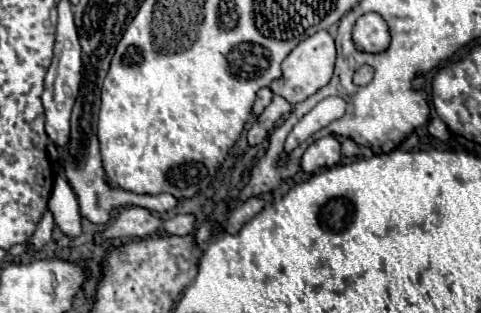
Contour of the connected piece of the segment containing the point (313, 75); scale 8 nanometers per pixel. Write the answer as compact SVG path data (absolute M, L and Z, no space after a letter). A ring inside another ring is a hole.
M328 31L314 33L312 37L308 37L302 43L298 43L290 51L290 55L282 61L282 77L272 81L270 89L276 95L284 97L290 105L296 105L296 103L308 99L310 95L314 95L318 89L322 89L332 79L334 61L336 61L336 45L334 45L332 35Z

